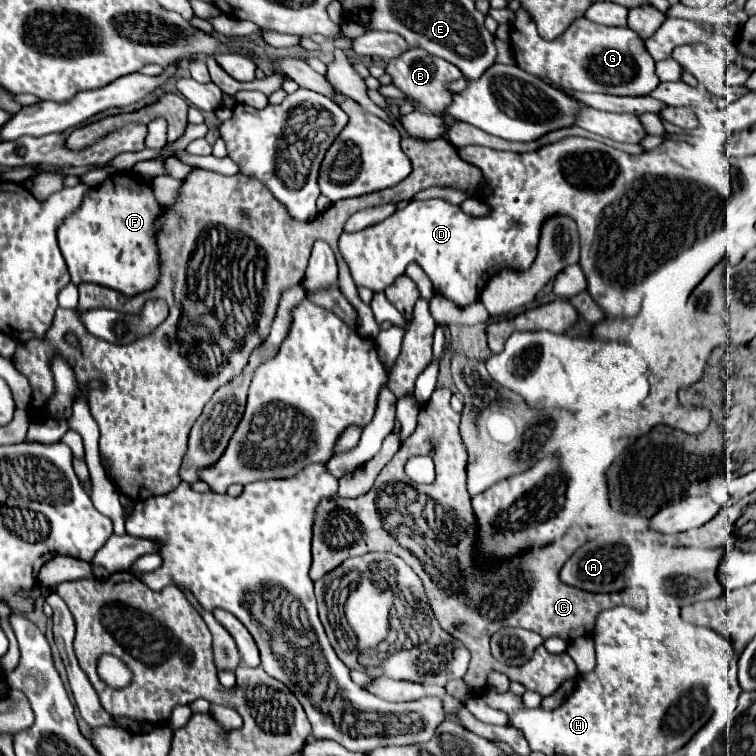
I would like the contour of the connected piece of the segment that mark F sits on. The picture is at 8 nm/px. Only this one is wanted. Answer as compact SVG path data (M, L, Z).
M115 171L103 183L91 187L81 205L57 229L57 243L67 261L71 281L75 285L97 283L125 297L151 291L161 277L157 247L157 221L161 215L163 209L151 185L135 171Z

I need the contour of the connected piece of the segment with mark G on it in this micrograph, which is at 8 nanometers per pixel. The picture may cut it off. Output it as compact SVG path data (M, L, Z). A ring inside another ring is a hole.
M517 9L509 43L511 43L517 67L521 67L523 71L531 75L553 79L553 83L575 89L575 91L597 91L597 93L607 93L607 95L649 95L649 91L653 91L659 85L653 57L645 51L643 39L629 27L605 27L585 17L579 17L569 25L567 31L563 31L563 35L559 35L553 41L545 41L537 35L531 15L525 9Z

